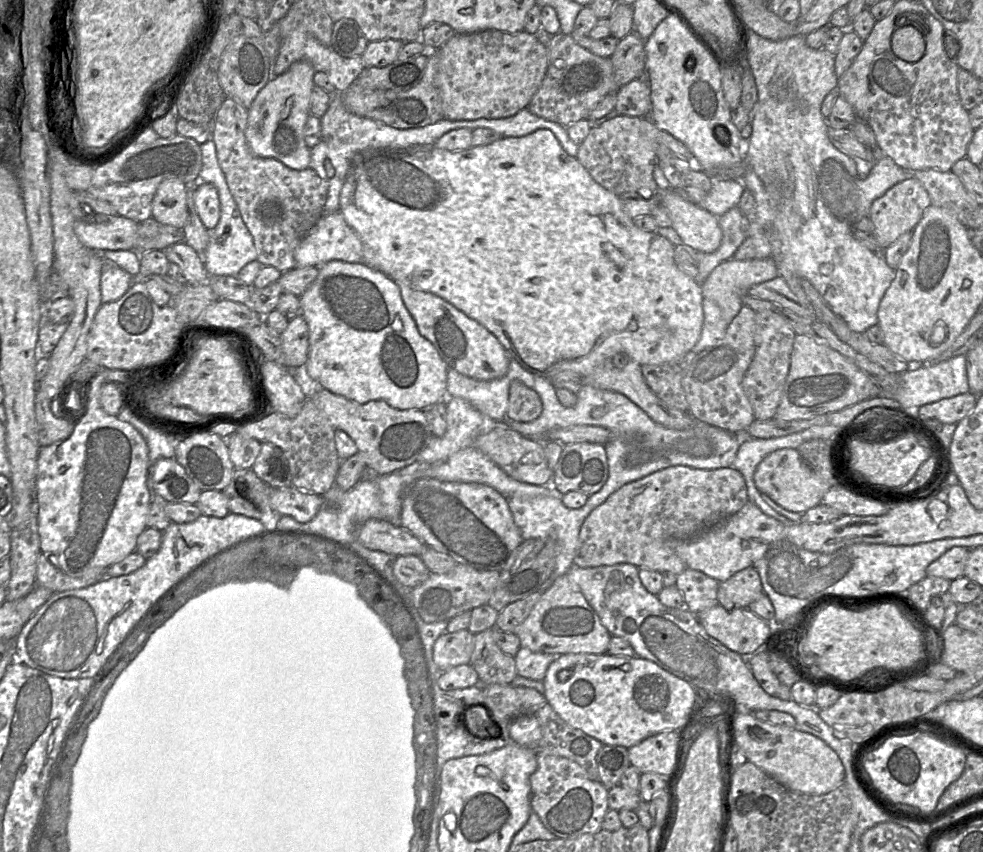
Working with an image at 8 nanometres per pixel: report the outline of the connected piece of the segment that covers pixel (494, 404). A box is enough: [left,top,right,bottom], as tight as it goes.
[447,358,535,421]

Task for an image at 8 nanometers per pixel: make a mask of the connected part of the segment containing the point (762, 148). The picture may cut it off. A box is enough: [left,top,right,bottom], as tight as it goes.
[696,23,914,334]

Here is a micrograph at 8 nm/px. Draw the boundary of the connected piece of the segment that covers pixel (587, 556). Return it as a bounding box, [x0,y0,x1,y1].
[573,466,748,575]

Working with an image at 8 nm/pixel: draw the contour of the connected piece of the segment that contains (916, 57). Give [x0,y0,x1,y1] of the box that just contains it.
[891,24,929,63]

